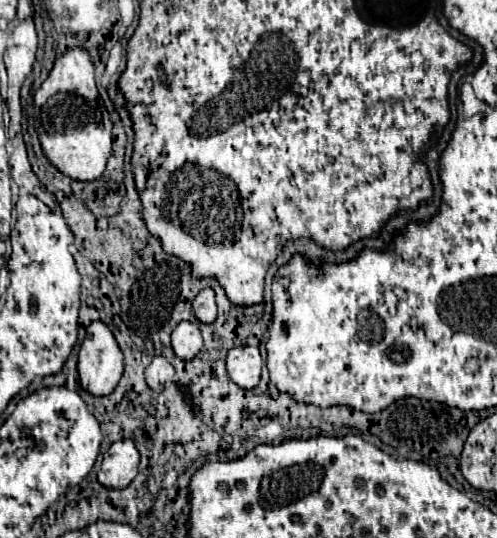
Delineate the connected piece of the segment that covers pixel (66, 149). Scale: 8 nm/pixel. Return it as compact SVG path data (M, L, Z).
M71 49L55 61L49 77L35 91L35 115L43 155L51 165L75 181L95 181L101 177L111 155L113 123L97 101L95 67L85 49Z

